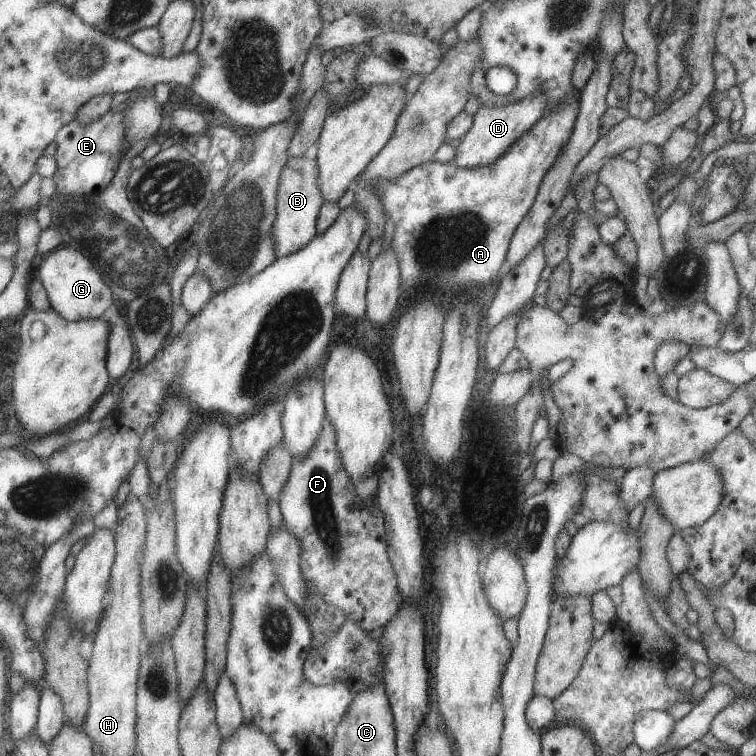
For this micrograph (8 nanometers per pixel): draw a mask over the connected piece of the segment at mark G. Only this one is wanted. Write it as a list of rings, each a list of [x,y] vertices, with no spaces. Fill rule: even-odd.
[[[60,245],[55,250],[44,254],[39,258],[36,270],[48,297],[50,308],[64,320],[98,319],[113,304],[107,284],[95,272],[91,262],[73,248]]]

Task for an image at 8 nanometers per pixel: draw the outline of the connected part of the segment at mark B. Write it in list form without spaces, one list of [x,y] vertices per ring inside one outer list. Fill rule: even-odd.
[[[289,157],[281,172],[277,188],[276,218],[270,232],[275,258],[283,258],[304,248],[317,235],[317,214],[324,204],[317,187],[317,168],[314,160]]]

